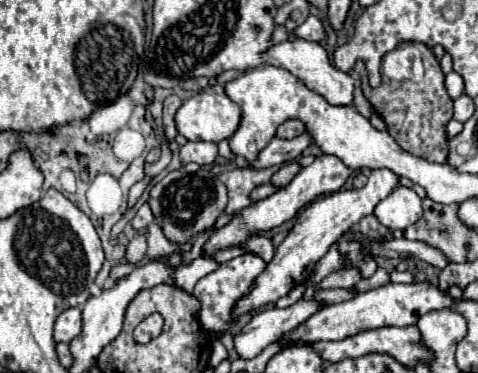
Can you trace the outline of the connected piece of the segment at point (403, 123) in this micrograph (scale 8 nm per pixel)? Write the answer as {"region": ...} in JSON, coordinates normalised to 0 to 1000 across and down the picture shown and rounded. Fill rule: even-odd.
{"region":[[[872,115],[872,126],[881,131],[885,174],[889,174],[889,206],[877,223],[818,217],[814,206],[801,201],[797,228],[780,239],[772,228],[772,212],[768,212],[764,169],[747,164],[743,185],[755,201],[755,233],[759,233],[759,249],[764,249],[768,271],[780,282],[789,308],[805,324],[814,362],[835,383],[835,394],[847,399],[851,410],[860,410],[868,421],[881,421],[881,426],[893,426],[902,437],[931,437],[935,410],[939,410],[931,340],[948,314],[948,265],[931,244],[931,228],[927,228],[931,201],[923,190],[918,164],[906,147],[906,137],[885,115]]]}

